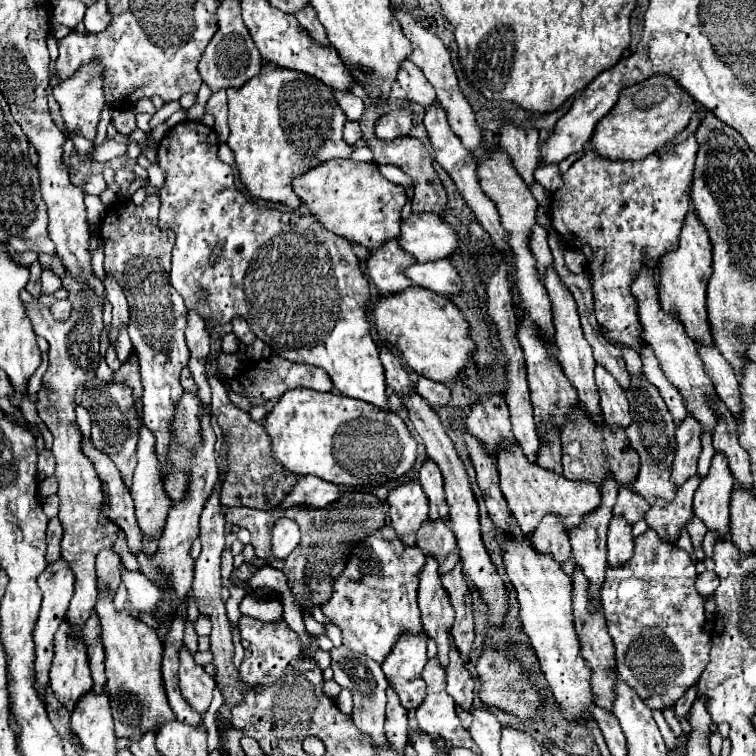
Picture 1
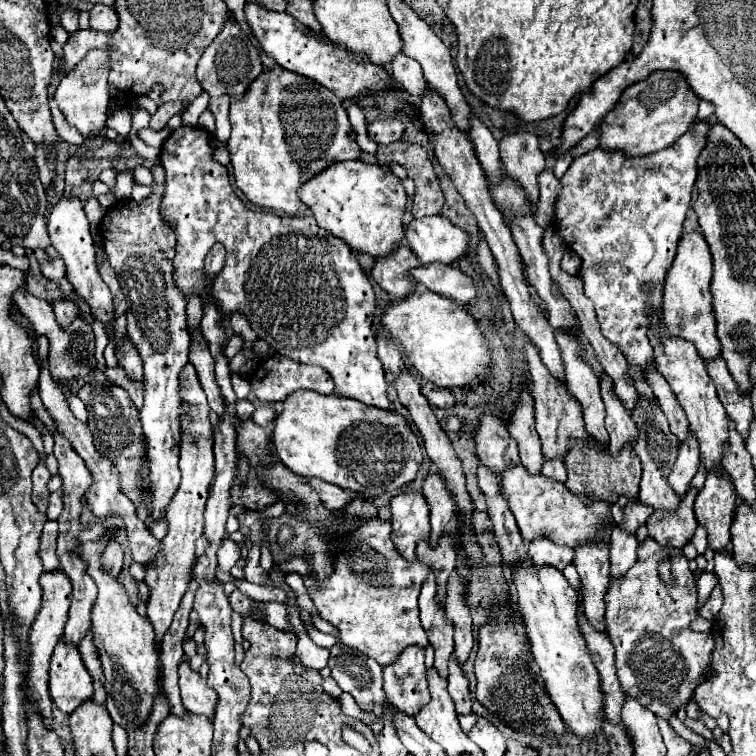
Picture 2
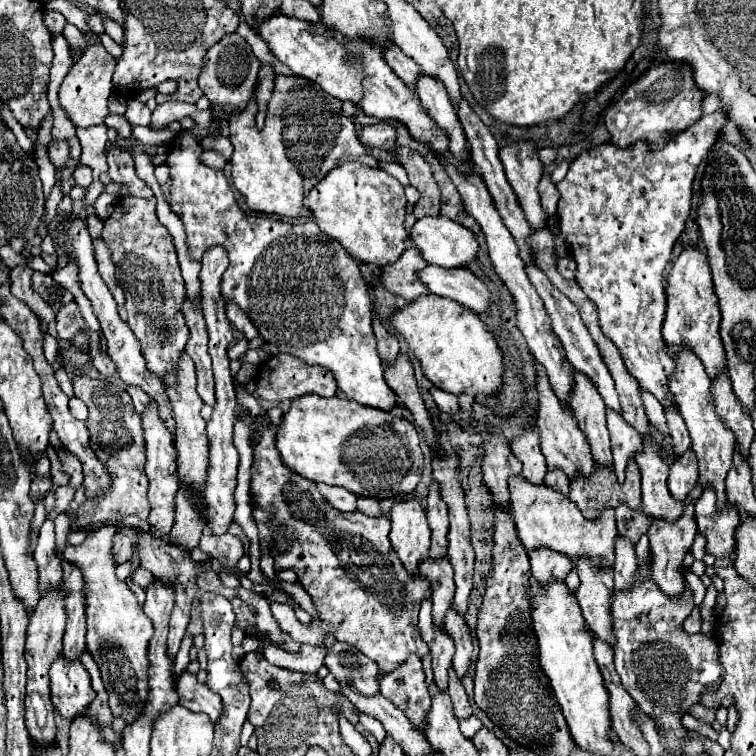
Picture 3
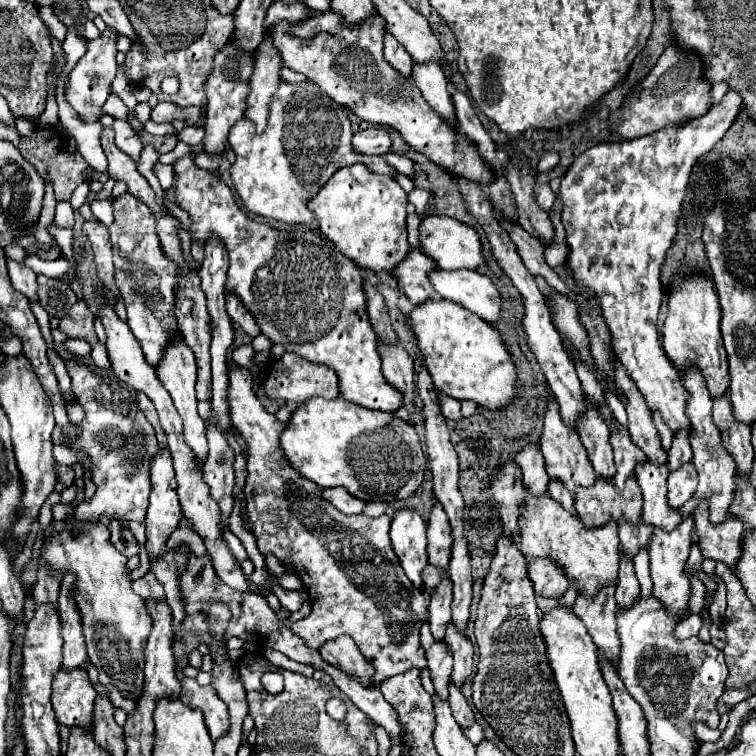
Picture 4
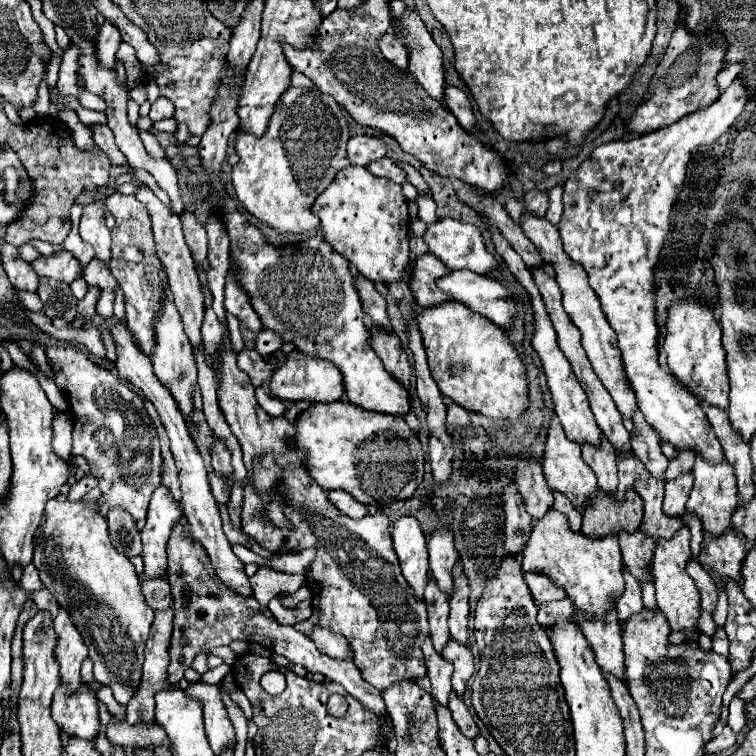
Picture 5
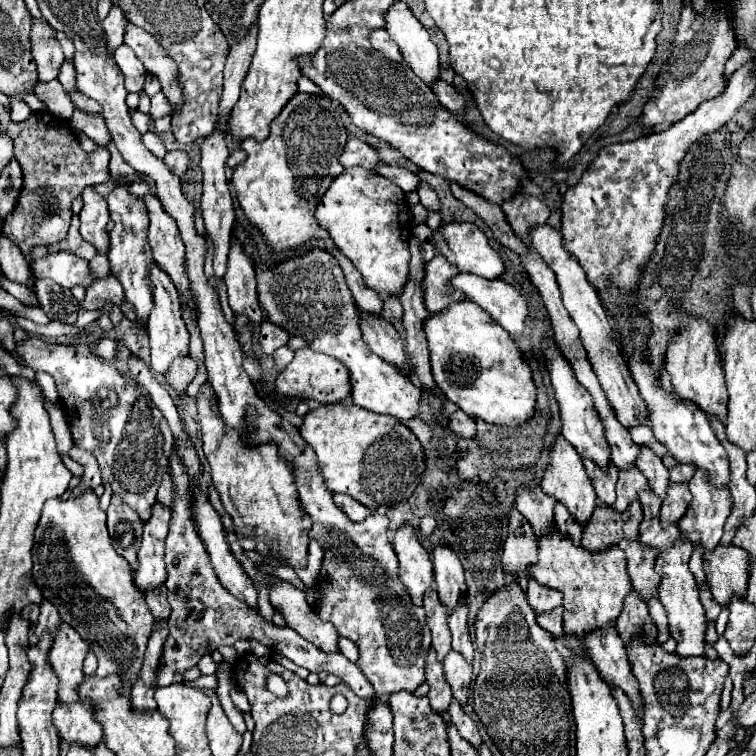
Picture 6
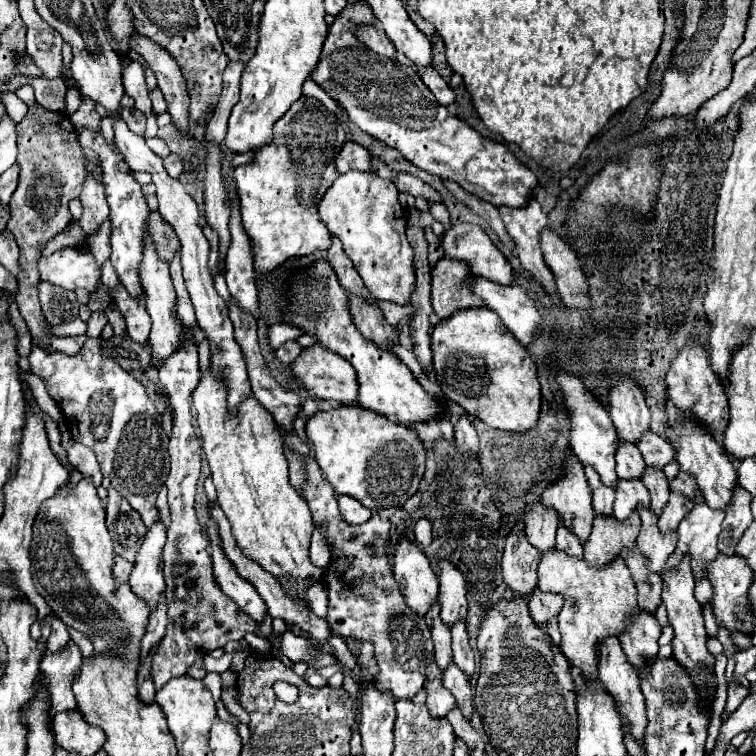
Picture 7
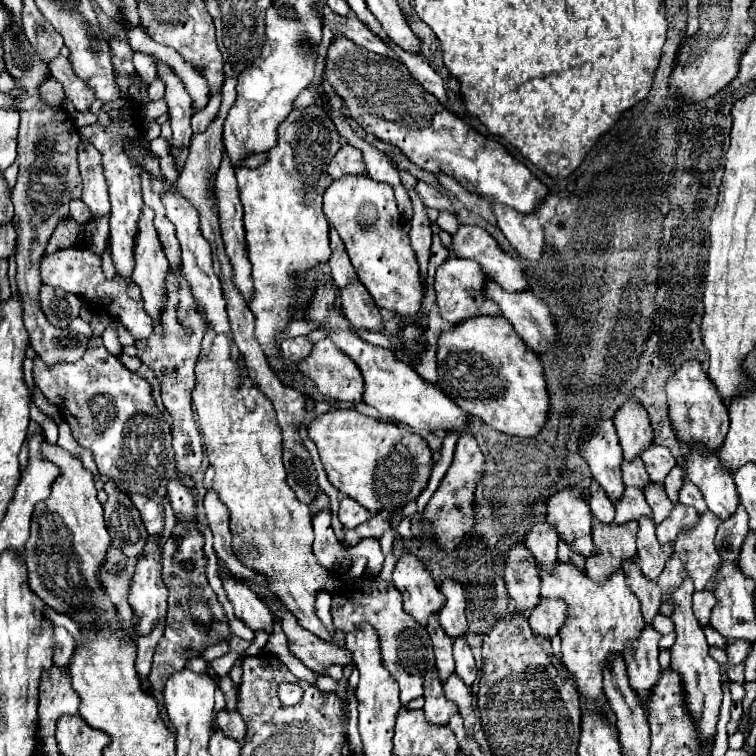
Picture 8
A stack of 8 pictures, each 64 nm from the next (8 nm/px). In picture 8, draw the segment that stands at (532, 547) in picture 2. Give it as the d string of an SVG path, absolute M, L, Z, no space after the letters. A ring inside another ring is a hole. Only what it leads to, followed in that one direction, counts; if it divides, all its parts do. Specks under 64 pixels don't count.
M540 598L540 604L532 608L528 622L532 626L532 632L538 636L554 636L558 628L566 620L566 604L564 600L548 600Z

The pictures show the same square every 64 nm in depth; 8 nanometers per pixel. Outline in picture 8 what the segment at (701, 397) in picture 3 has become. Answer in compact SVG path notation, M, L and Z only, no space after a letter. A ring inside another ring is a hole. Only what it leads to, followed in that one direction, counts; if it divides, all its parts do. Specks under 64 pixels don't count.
M704 512L698 516L698 522L694 528L688 528L684 532L680 532L680 536L676 538L676 544L674 544L674 552L672 556L668 558L668 564L664 568L664 572L660 574L658 578L658 584L662 588L662 604L660 604L660 612L670 616L672 612L672 606L666 602L666 596L668 596L668 590L676 588L684 576L690 576L694 580L694 588L696 590L702 590L708 580L712 578L712 574L718 570L720 566L720 556L716 552L716 546L714 546L714 536L716 536L716 528L722 524L722 520L718 516L712 516L712 512Z

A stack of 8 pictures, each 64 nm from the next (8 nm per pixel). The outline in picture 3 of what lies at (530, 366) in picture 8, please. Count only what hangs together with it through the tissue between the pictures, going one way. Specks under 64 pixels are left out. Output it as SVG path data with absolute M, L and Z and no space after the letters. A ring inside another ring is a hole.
M436 294L418 296L416 302L396 310L390 326L406 340L418 358L424 376L440 390L452 394L494 394L502 384L502 352L476 312Z

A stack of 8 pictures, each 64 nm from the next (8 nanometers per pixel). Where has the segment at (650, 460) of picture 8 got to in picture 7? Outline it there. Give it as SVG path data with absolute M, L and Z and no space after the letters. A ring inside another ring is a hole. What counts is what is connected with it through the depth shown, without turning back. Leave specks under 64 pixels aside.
M652 430L646 432L646 434L640 438L638 450L642 452L646 464L656 466L656 468L662 468L662 466L666 466L668 462L674 460L674 452L672 452L670 444L666 444L666 442L664 442L660 436L656 436Z

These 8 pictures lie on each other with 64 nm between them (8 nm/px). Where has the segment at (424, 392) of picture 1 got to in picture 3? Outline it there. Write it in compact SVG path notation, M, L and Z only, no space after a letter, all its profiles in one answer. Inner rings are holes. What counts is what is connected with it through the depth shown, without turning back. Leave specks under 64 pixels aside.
M434 386L428 390L428 394L432 396L432 400L436 402L436 406L438 406L438 410L440 410L440 412L454 414L454 412L458 410L458 398L456 398L456 394L444 392L444 390L434 388Z

